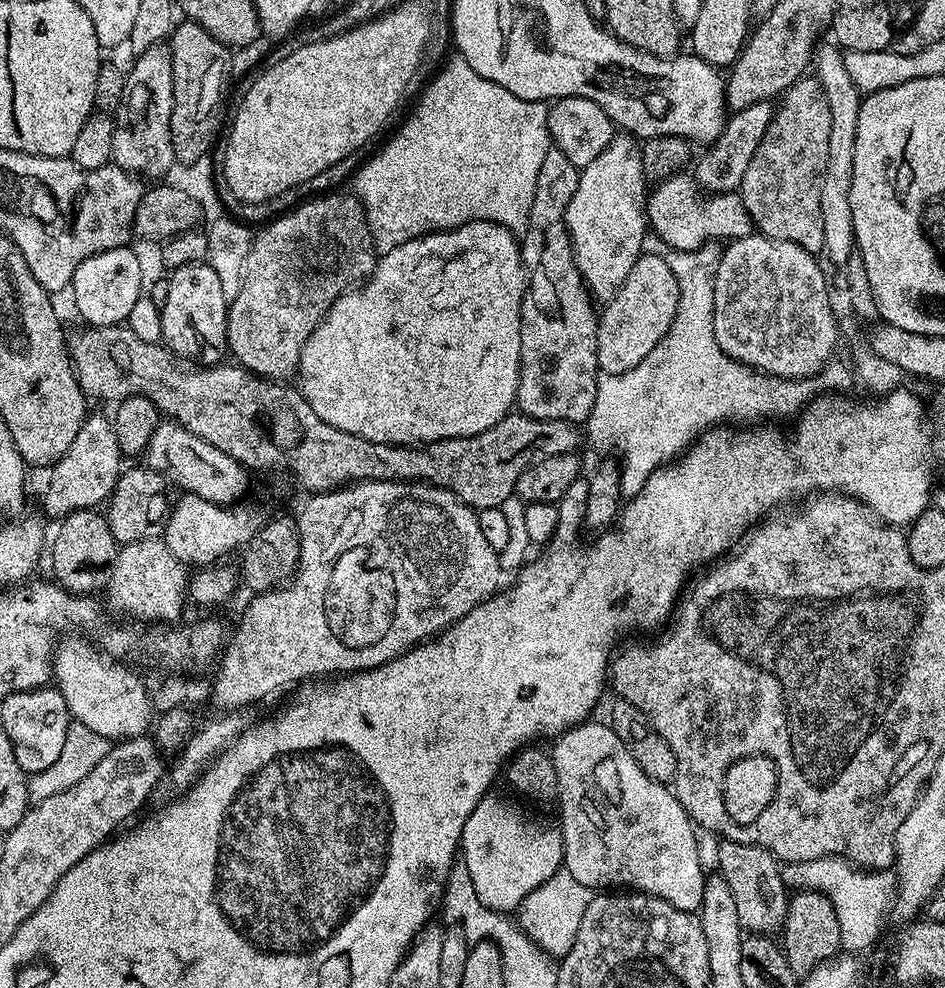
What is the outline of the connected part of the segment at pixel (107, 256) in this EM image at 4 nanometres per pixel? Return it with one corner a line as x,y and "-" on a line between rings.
131,247
106,250
86,258
74,271
70,285
72,300
80,311
85,325
93,328
109,328
111,324
124,324
134,302
142,295
144,272
140,260
131,252

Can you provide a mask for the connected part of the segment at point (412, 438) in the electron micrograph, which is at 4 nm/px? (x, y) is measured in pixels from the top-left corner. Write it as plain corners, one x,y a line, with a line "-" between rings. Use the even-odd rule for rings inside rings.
475,220
445,232
432,232
428,236
421,236
419,240
399,244
389,252
383,253
377,259
376,269
372,275
359,286
349,287
348,291
332,303
322,323
310,334
306,346
302,346
298,387
306,402
310,402
310,410
314,410
314,414
318,414
322,422
330,422
330,426
346,430
346,434
366,438
375,444
405,446
423,446
439,440
482,434
482,430
490,430
490,426
502,422
502,418
513,411
520,381
522,354
520,315
526,287
524,259
520,253
520,246
521,241
513,232
506,230
506,226
489,220

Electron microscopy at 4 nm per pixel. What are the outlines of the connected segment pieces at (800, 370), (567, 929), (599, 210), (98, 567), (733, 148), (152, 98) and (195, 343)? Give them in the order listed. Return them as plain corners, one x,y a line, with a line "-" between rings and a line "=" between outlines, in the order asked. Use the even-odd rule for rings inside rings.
759,234
733,239
723,252
728,256
728,282
736,282
736,348
728,348
725,353
730,359
763,372
765,376
806,380
820,374
816,372
823,370
824,363
826,368
833,359
841,329
830,306
819,259
794,242
=
561,870
546,878
538,890
530,890
518,909
520,929
533,942
553,958
563,958
578,938
578,925
582,923
582,914
586,914
586,906
590,906
593,889
582,886
574,874
=
613,135
610,146
606,146
606,150
602,150
602,154
598,154
598,158
590,162
590,166
580,169
578,190
574,190
570,206
566,206
566,226
574,250
574,262
588,291
600,302
612,300
622,282
626,282
626,274
630,274
634,262
645,251
644,235
649,235
650,232
646,215
646,189
644,190
646,177
640,150
637,137
=
90,508
71,512
70,515
63,517
59,521
60,529
57,530
56,537
53,540
51,537
50,540
50,556
52,552
53,572
51,575
54,577
55,583
76,596
91,596
103,593
110,582
110,573
114,571
114,558
118,551
118,545
114,534
110,534
107,515
100,513
99,516
98,513
99,511
=
764,100
746,106
745,109
733,111
729,115
720,137
701,151
704,153
696,164
694,179
704,192
724,193
739,189
742,178
750,167
750,158
754,158
754,150
758,150
762,138
766,138
766,130
774,118
776,109
777,105
772,100
=
167,43
155,44
135,59
132,69
127,69
126,90
122,94
119,110
114,114
116,128
112,160
133,175
158,180
176,164
170,134
170,114
174,106
172,49
=
207,262
187,264
181,268
171,269
168,280
168,293
160,304
160,317
162,318
162,340
170,351
181,358
191,358
204,366
215,366
221,363
222,354
228,352
228,306
230,298
222,290
222,282
218,274

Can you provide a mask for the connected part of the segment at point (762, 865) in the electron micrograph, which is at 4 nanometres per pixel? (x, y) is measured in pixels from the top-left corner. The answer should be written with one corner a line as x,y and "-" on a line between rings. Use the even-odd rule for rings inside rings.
724,840
721,845
716,852
716,860
720,863
718,872
733,892
741,927
752,934
779,933
788,916
790,899
789,889
784,887
784,879
780,873
781,861
756,844
739,844
733,840

